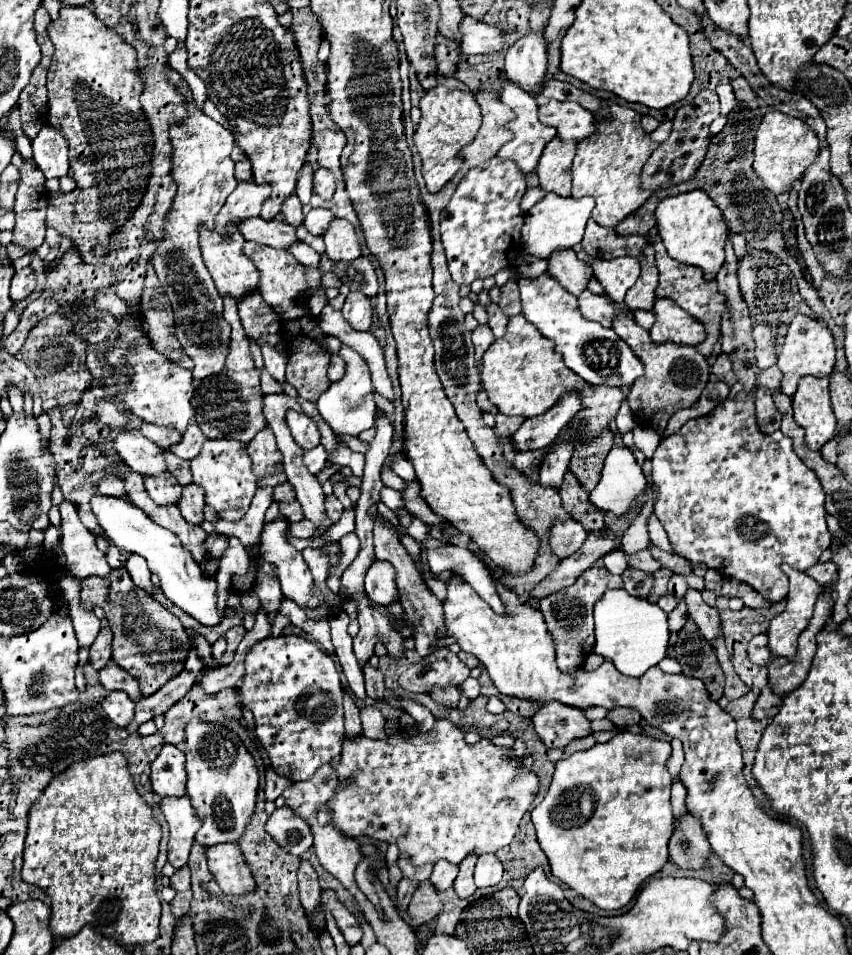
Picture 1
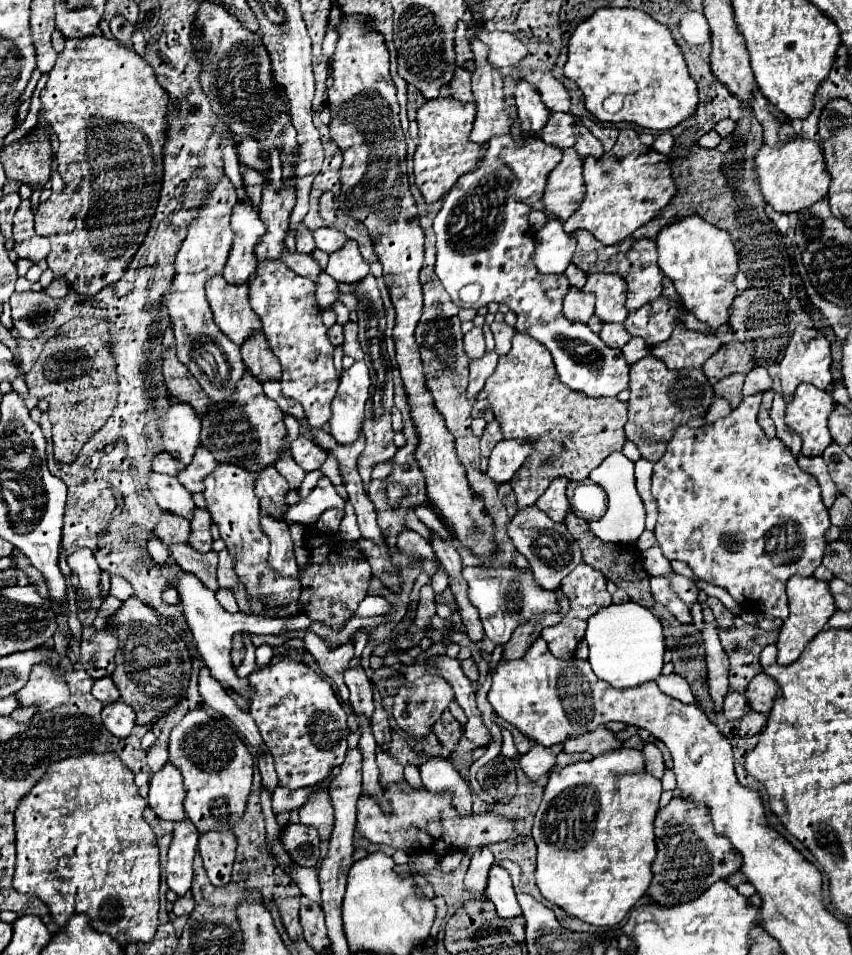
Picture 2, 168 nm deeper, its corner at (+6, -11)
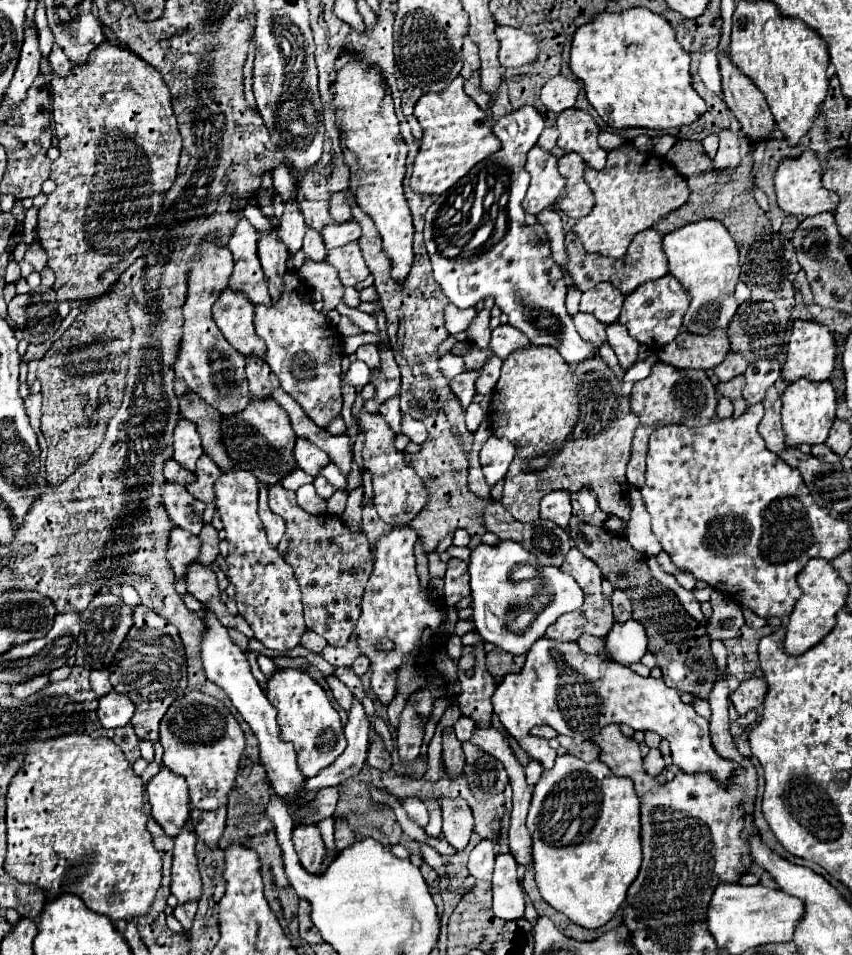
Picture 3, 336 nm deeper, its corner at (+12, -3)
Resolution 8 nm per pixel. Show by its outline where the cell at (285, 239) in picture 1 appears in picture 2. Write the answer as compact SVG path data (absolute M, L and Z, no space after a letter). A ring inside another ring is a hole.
M284 252L278 260L282 260L290 270L294 270L300 276L306 276L316 282L316 276L322 272L322 268L316 264L316 260L310 254L300 254L300 252Z

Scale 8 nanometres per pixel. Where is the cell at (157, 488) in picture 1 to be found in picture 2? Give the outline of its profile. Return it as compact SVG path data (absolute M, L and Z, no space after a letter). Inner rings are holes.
M162 512L162 520L154 528L156 536L164 540L164 544L178 544L188 542L190 534L190 522L182 520L182 516L174 516L172 512Z

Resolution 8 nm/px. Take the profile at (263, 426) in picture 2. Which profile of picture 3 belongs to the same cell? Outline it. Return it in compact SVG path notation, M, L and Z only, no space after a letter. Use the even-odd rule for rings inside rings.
M272 398L250 400L244 412L224 418L222 440L236 466L252 472L264 484L280 484L292 470L298 468L294 460L296 434L292 432L288 414Z

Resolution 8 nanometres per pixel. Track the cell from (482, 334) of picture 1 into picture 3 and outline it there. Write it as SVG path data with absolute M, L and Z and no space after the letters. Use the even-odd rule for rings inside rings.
M472 370L472 372L462 372L462 374L458 374L456 378L452 378L450 380L450 388L452 388L452 392L454 392L454 396L458 396L458 400L460 400L460 406L466 410L468 408L468 404L472 402L472 398L474 398L474 394L476 394L476 388L474 388L474 382L476 382L476 378L480 376L480 372L478 370Z

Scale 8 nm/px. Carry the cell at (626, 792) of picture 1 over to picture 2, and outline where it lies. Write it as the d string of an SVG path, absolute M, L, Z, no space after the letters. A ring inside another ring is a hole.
M618 748L600 754L590 762L576 762L550 774L542 804L534 816L534 842L538 846L536 884L542 896L566 914L594 926L616 926L628 910L644 896L652 880L652 862L656 856L654 818L660 810L662 784L644 764L642 750Z

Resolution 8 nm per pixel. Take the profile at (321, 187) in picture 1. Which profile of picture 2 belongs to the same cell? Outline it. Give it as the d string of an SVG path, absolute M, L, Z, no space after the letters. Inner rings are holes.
M324 192L320 196L320 216L326 220L326 224L332 224L336 214L334 214L334 196L332 192Z

